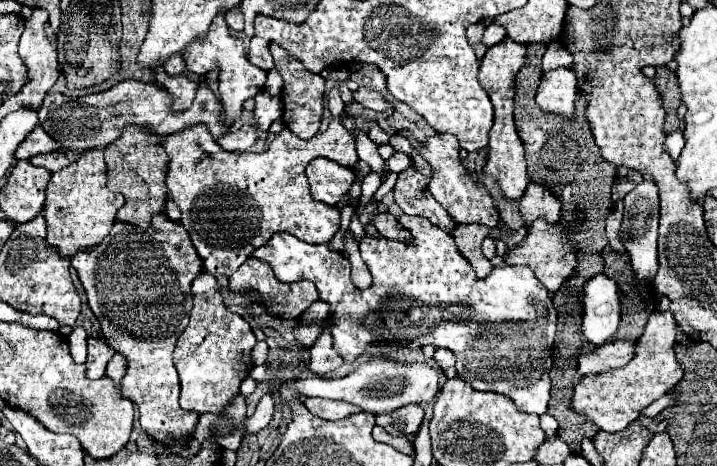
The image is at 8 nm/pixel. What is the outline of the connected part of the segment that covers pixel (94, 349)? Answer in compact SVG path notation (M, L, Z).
M89 339L89 355L87 355L87 377L99 379L105 375L105 367L113 357L113 349L103 339Z

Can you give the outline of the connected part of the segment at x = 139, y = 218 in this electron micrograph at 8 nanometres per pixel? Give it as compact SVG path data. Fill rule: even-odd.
M125 125L119 139L107 145L103 153L107 163L107 187L115 193L123 193L125 197L125 205L117 211L117 219L147 229L151 223L151 215L163 213L165 199L169 195L165 185L167 155L163 155L159 137L147 137L141 129Z

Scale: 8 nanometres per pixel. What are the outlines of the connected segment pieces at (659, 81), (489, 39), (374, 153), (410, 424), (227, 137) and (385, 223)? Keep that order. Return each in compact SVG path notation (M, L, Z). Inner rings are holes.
M663 65L657 67L657 77L655 77L655 87L663 99L663 109L667 113L665 117L665 125L663 131L665 135L673 133L675 127L679 127L679 119L677 119L677 107L681 105L681 95L679 95L679 85L675 83L675 73L671 67Z
M487 25L487 29L485 29L485 35L483 35L483 45L485 47L493 47L495 43L499 43L503 37L507 35L507 31L503 29L503 27L499 27L499 25Z
M345 119L343 125L357 135L357 155L359 155L359 159L365 161L365 163L371 167L371 171L383 171L385 161L381 159L381 155L379 155L379 151L377 151L377 145L375 145L361 129L355 127L353 119Z
M411 405L411 407L399 409L391 415L379 415L379 417L375 417L375 421L389 435L399 437L399 435L413 435L419 429L423 417L425 417L423 407L421 405Z
M243 125L237 131L229 131L217 139L217 145L225 151L247 151L257 139L257 129L251 125Z
M379 213L373 219L373 225L377 227L377 231L393 241L403 241L403 243L411 243L411 233L403 231L403 227L399 225L399 221L391 215L391 213Z

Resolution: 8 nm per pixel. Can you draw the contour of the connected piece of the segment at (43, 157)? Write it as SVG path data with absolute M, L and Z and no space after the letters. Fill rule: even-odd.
M49 151L49 153L39 153L39 155L31 157L31 163L39 165L39 167L45 167L47 171L55 173L55 171L67 167L71 163L71 159L65 151Z

